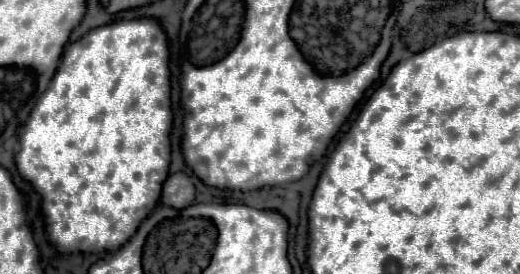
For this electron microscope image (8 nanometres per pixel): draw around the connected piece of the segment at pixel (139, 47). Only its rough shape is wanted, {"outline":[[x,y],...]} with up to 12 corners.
{"outline":[[157,19],[67,45],[17,169],[59,251],[113,251],[159,203]]}

